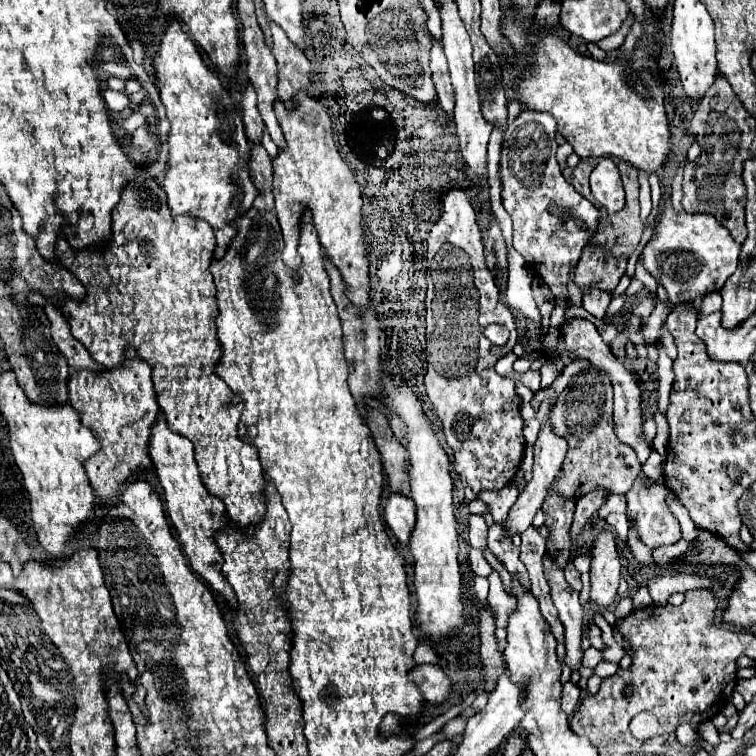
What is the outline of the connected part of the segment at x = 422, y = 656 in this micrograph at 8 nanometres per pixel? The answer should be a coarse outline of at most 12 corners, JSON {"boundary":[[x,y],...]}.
{"boundary":[[418,644],[414,662],[436,664],[436,652],[428,644]]}

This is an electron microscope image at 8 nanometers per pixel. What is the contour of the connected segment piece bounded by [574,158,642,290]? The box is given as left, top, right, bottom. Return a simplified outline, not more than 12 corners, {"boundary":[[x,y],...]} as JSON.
{"boundary":[[614,158],[626,206],[582,248],[576,284],[614,290],[642,238],[638,172]]}

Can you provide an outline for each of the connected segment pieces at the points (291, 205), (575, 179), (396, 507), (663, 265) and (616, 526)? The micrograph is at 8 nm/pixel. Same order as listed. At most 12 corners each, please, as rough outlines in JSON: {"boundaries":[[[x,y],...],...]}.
{"boundaries":[[[320,100],[274,112],[272,192],[292,270],[304,208],[348,298],[370,300],[362,194]],[[580,160],[576,168],[562,170],[564,178],[584,198],[590,196],[588,176],[594,160]],[[390,492],[384,520],[406,544],[414,528],[414,502]],[[668,202],[644,268],[678,304],[720,290],[740,244]],[[608,514],[610,524],[618,540],[626,542],[628,520],[626,514]]]}

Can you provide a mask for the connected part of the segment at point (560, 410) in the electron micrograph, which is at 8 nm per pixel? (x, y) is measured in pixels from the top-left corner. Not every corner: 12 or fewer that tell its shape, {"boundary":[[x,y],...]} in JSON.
{"boundary":[[590,366],[556,398],[568,454],[552,490],[626,494],[642,464],[614,432],[612,382]]}

